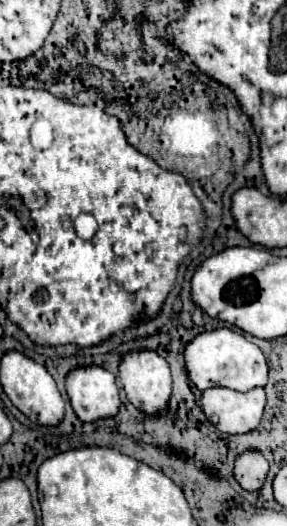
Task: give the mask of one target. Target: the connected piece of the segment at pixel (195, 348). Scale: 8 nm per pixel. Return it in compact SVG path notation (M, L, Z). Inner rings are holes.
M216 329L216 331L206 331L198 335L192 343L188 343L184 357L186 357L188 375L200 391L206 391L212 387L250 391L254 387L266 387L268 383L266 355L258 345L254 345L234 329Z

